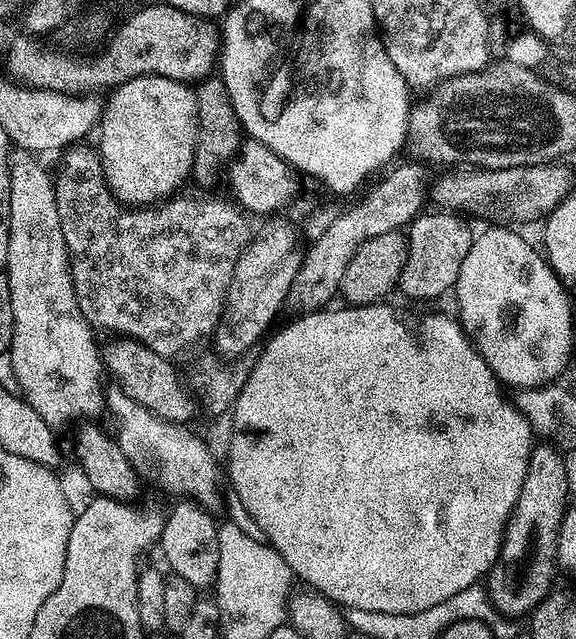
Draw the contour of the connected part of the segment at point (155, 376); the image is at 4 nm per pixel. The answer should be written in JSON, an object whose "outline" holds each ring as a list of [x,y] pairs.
{"outline":[[[120,336],[117,341],[105,345],[101,356],[103,358],[104,368],[108,371],[114,384],[129,399],[141,403],[149,411],[153,411],[161,419],[166,421],[186,422],[187,416],[191,413],[191,401],[188,390],[179,382],[179,377],[175,374],[175,369],[168,358],[157,355],[149,347],[145,347],[139,341],[134,341],[132,337]]]}

